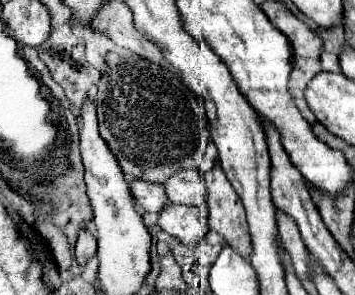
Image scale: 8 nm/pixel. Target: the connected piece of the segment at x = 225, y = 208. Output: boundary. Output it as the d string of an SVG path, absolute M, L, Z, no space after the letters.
M215 165L207 175L203 175L207 183L207 203L209 203L209 229L219 233L225 245L233 247L249 259L253 253L249 225L245 219L245 207L235 193L229 179L223 175L221 167Z

